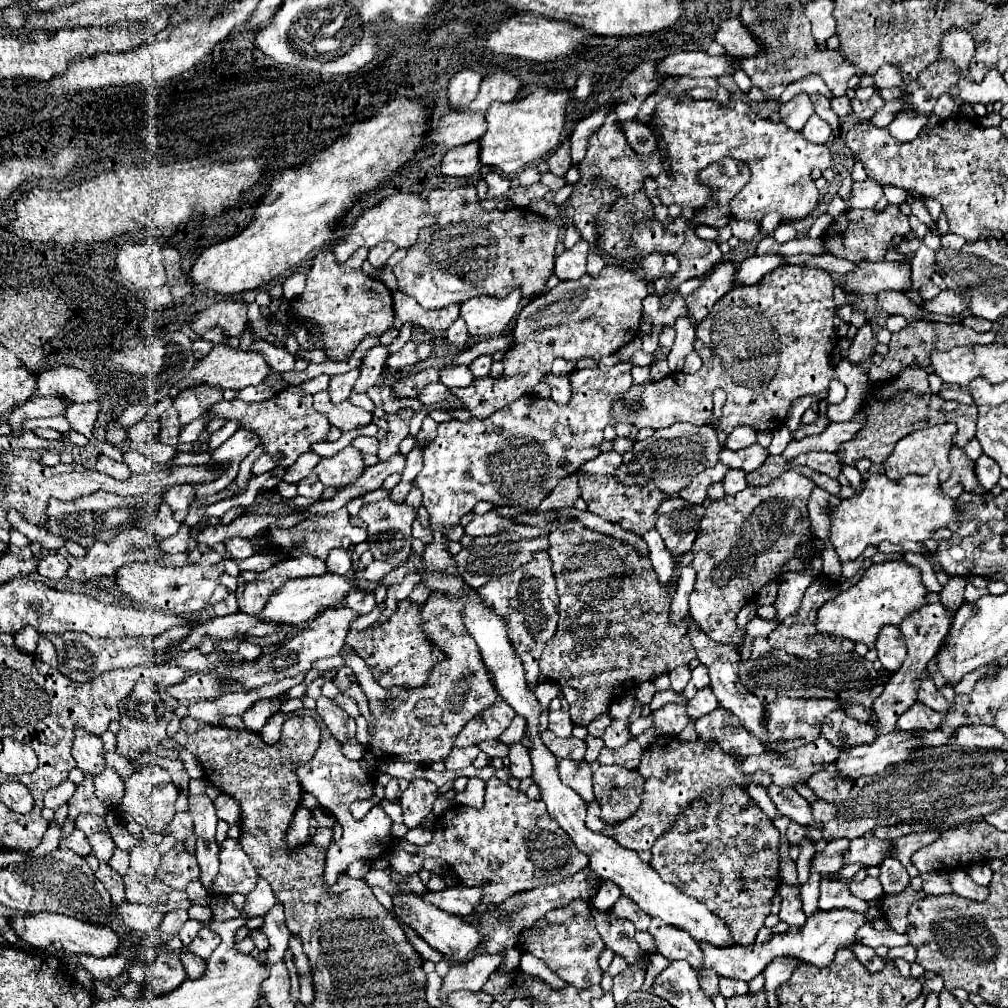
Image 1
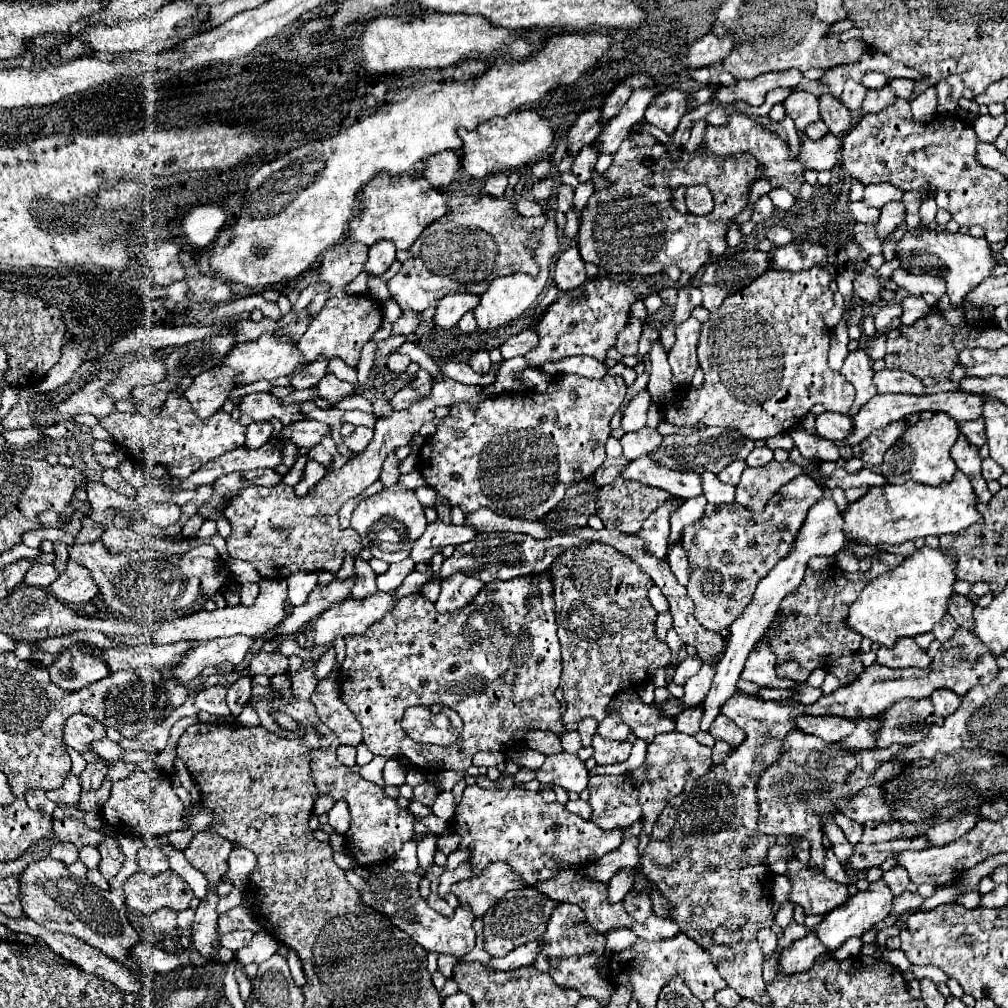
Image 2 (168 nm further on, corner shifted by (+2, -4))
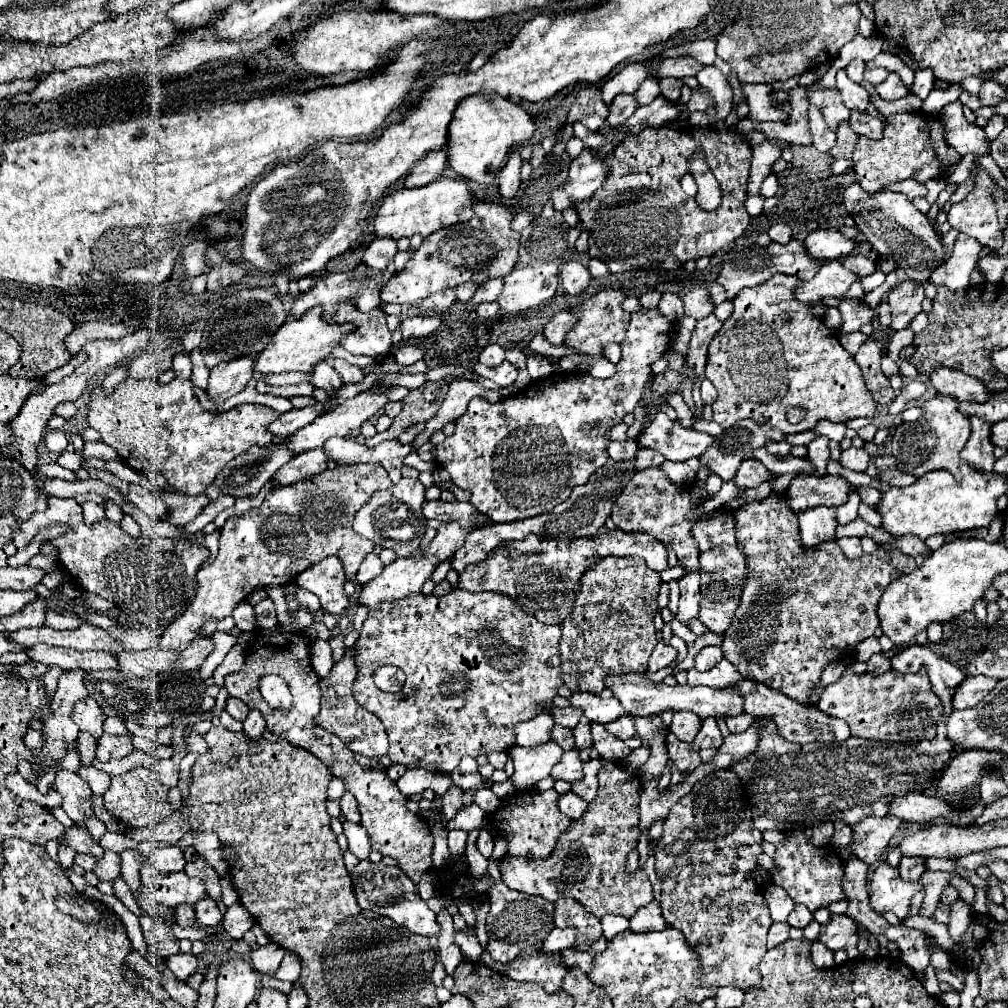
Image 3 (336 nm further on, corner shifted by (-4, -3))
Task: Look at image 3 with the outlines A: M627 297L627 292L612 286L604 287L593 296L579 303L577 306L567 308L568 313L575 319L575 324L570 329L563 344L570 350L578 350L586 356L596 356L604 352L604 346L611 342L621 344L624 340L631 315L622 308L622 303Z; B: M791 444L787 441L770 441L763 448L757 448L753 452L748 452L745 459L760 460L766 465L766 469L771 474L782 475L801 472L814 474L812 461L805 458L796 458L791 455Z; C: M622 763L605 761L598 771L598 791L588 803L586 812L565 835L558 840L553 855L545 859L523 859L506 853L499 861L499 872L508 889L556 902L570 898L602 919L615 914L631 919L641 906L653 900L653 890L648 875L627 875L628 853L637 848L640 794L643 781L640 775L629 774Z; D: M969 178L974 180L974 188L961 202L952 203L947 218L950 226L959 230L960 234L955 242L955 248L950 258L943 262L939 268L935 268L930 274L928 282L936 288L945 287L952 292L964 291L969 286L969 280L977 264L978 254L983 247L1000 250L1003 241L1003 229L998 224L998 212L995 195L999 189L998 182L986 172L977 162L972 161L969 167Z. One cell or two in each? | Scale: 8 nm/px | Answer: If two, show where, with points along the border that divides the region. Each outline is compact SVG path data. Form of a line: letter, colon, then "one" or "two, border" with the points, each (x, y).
A: one
B: two, border (763, 447), (771, 454), (789, 454)
C: one
D: two, border (960, 233), (963, 232), (975, 238), (983, 246)

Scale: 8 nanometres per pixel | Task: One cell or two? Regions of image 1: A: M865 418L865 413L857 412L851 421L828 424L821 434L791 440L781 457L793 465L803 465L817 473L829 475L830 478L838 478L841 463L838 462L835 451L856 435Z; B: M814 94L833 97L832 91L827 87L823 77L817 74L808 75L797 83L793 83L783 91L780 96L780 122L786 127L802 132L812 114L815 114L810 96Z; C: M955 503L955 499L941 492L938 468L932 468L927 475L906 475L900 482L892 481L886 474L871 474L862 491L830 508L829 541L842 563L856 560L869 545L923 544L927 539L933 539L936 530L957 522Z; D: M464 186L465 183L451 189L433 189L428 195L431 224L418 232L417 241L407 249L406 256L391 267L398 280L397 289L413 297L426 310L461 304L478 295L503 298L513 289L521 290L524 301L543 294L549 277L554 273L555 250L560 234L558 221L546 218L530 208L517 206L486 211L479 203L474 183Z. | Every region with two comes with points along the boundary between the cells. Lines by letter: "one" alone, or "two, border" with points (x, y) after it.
A: two, border (834, 452), (812, 450), (799, 454), (790, 461)
B: two, border (809, 96), (806, 93), (799, 93), (780, 104)
C: one
D: one

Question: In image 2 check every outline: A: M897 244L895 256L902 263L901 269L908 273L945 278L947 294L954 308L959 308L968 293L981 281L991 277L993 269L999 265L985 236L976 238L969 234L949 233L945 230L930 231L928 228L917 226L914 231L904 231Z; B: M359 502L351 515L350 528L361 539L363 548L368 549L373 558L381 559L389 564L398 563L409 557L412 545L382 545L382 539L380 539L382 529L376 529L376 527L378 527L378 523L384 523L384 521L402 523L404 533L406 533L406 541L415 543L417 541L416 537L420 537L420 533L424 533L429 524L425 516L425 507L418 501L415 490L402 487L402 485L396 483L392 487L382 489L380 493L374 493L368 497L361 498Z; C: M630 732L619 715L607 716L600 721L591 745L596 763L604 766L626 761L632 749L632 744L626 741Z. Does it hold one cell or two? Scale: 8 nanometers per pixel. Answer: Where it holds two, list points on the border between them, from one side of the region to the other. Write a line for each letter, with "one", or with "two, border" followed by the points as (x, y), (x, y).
A: one
B: one
C: two, border (596, 732), (605, 738), (625, 741)

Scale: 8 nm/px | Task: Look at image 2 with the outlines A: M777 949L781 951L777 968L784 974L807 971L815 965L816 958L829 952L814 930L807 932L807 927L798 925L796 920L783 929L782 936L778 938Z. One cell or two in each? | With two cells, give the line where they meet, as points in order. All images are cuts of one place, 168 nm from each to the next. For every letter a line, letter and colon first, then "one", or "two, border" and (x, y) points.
A: two, border (807, 932), (803, 937), (796, 939), (781, 952)

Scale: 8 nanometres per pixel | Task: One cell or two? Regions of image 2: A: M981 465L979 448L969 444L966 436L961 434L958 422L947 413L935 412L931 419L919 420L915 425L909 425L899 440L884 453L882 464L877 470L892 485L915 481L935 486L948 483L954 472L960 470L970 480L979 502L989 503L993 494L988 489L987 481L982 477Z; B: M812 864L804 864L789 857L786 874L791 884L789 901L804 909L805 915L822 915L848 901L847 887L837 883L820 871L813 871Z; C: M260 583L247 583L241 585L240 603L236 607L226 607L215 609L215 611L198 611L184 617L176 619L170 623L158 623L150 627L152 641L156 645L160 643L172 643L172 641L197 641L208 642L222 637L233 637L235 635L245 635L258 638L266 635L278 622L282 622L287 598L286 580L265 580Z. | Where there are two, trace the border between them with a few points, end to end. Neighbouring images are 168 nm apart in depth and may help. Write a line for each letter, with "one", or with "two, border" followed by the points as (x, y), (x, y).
A: two, border (960, 433), (950, 448), (950, 456), (957, 469)
B: one
C: two, border (259, 583), (258, 594), (255, 600), (249, 606), (241, 605)

